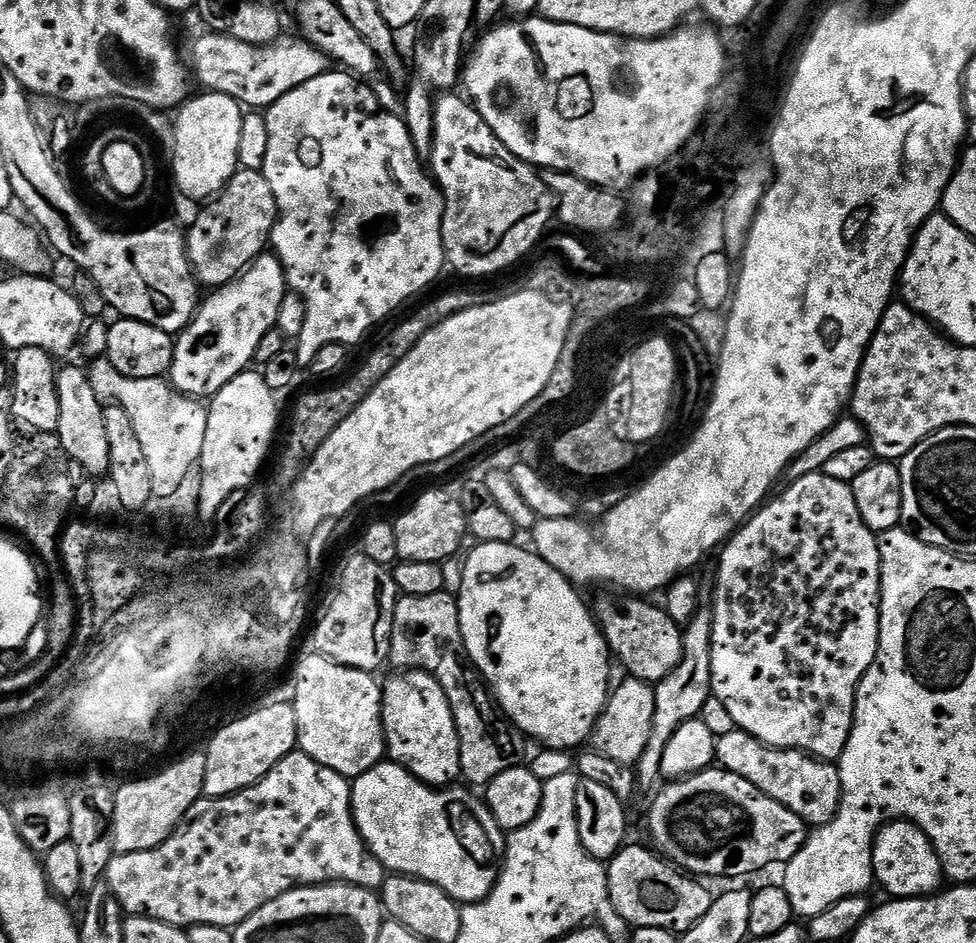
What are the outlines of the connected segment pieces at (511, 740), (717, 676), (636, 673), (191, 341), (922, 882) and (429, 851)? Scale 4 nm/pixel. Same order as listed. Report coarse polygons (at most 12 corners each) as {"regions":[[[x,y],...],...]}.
{"regions":[[[445,590],[397,599],[388,659],[442,686],[460,770],[487,786],[525,763],[465,653]],[[791,481],[723,545],[712,695],[839,761],[880,641],[851,484]],[[604,590],[594,604],[609,653],[655,682],[682,658],[663,607]],[[262,254],[175,337],[170,383],[211,398],[253,363],[289,295]],[[909,820],[885,824],[872,875],[892,898],[931,896],[940,859]],[[401,764],[355,777],[389,873],[485,900],[506,833],[487,803]]]}

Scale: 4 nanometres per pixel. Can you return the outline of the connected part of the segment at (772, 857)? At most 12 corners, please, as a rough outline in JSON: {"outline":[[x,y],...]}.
{"outline":[[719,766],[665,783],[655,851],[693,877],[787,864],[809,825]]}

